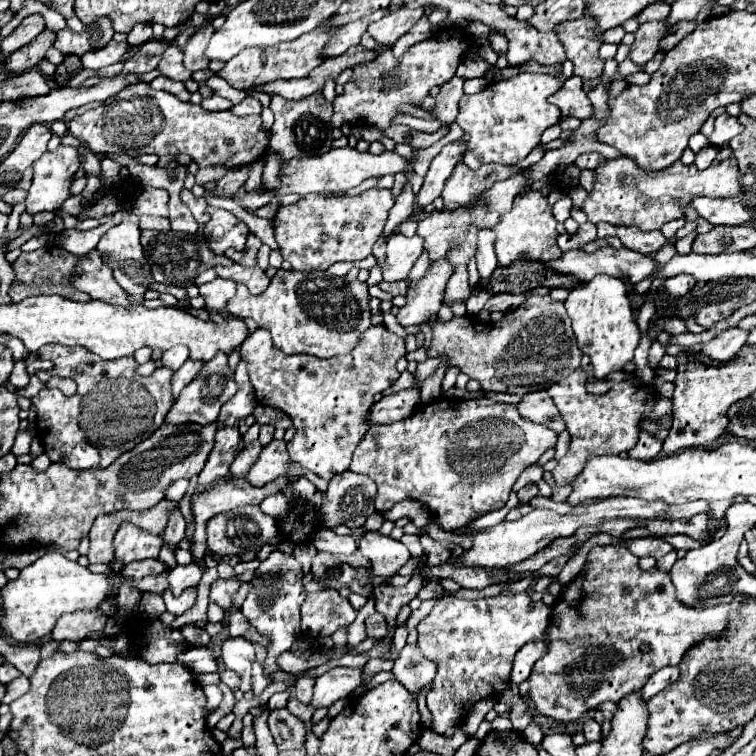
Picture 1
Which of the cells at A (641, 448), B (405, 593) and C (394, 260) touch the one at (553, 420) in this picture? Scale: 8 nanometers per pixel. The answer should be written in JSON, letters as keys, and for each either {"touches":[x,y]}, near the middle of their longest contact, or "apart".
{"A":"apart","B":"apart","C":"apart"}

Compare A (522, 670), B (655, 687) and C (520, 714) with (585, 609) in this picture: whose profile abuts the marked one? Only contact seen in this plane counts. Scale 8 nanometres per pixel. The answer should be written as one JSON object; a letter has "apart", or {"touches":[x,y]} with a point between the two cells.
{"A":{"touches":[540,658]},"B":{"touches":[655,672]},"C":{"touches":[529,702]}}

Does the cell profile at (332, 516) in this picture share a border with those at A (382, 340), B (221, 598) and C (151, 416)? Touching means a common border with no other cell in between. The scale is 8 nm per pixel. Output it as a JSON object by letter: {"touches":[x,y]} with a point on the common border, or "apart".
{"A":{"touches":[337,473]},"B":"apart","C":"apart"}

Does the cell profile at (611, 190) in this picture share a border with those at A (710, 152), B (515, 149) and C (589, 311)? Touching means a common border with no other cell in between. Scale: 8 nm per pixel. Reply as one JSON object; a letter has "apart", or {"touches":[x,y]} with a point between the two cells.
{"A":{"touches":[704,168]},"B":"apart","C":"apart"}

